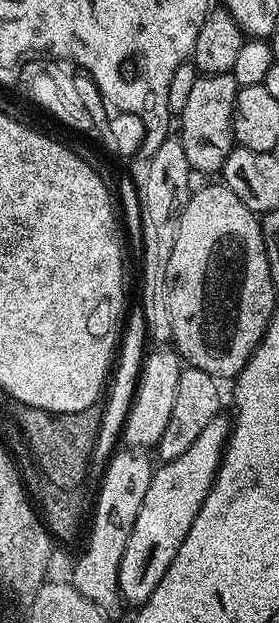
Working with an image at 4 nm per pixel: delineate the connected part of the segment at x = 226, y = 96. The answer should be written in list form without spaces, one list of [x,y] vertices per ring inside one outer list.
[[[230,72],[196,75],[193,90],[189,93],[189,102],[185,102],[185,110],[177,120],[177,138],[183,144],[189,166],[196,173],[218,173],[225,158],[231,153],[233,147],[231,119],[240,87]]]

